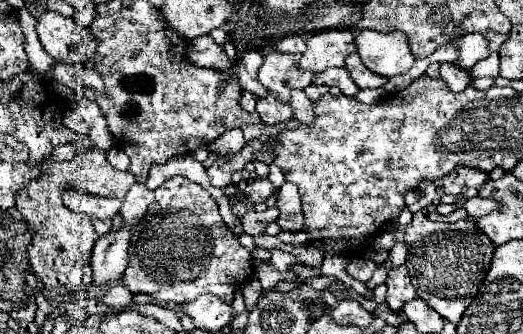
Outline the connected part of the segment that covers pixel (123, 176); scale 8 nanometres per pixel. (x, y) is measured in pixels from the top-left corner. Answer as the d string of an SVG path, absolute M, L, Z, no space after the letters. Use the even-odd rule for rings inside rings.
M87 150L69 162L39 164L39 178L33 180L25 190L17 194L17 208L29 226L35 226L35 238L29 246L29 262L35 274L41 278L45 288L67 286L73 292L85 292L93 286L91 280L91 250L97 240L91 220L81 220L79 214L71 212L61 204L61 194L65 188L81 188L85 192L125 198L129 186L135 184L135 176L129 172L119 172L107 162L105 150ZM79 218L79 220L77 220Z

